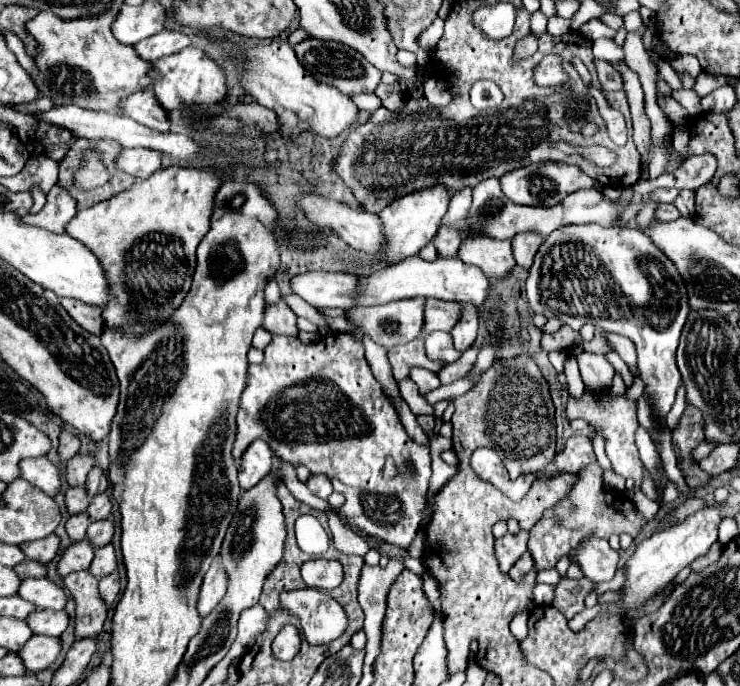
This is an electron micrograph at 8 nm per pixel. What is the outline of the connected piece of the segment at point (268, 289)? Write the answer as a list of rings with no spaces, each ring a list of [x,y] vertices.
[[[270,277],[266,281],[266,287],[264,287],[264,295],[266,295],[266,303],[274,303],[274,301],[280,301],[280,289],[278,289],[278,283],[274,277]]]

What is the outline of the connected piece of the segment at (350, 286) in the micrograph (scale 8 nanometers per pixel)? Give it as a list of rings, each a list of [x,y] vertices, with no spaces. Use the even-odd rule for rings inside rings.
[[[306,271],[290,279],[290,289],[298,297],[302,297],[306,303],[314,307],[342,307],[350,309],[354,307],[352,295],[358,289],[358,275],[342,273],[342,271]]]

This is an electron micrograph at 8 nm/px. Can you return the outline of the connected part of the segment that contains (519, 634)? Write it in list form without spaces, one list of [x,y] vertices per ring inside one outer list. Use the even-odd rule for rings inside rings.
[[[526,611],[518,613],[516,619],[510,623],[510,631],[512,631],[512,635],[514,635],[518,641],[520,641],[522,637],[526,637],[526,623],[528,623],[528,613],[526,613]]]

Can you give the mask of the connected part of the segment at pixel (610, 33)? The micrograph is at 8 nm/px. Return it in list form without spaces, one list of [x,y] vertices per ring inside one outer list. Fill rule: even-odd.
[[[590,19],[588,23],[584,23],[580,27],[580,33],[588,39],[600,39],[600,37],[606,37],[606,39],[614,39],[616,37],[616,31],[612,27],[606,27],[600,19]]]

